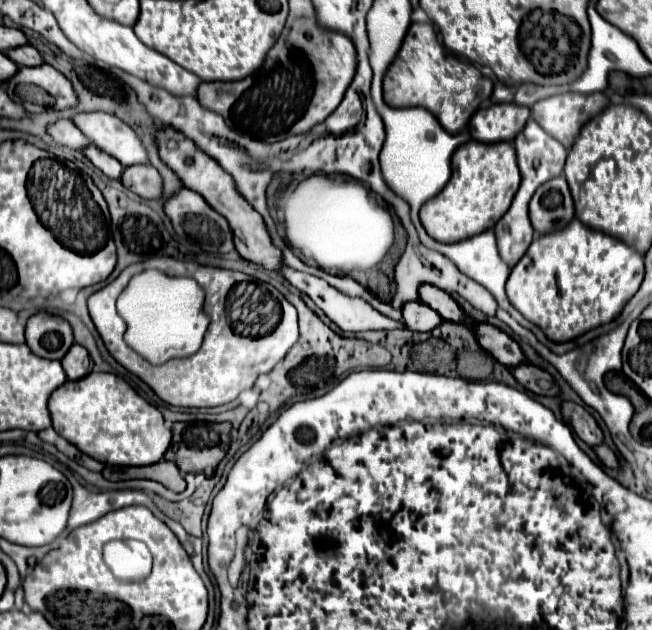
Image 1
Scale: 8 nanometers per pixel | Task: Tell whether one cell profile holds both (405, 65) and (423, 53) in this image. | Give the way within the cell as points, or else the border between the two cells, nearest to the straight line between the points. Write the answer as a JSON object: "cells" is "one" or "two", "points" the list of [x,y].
{"cells":"one","points":[[420,65]]}

